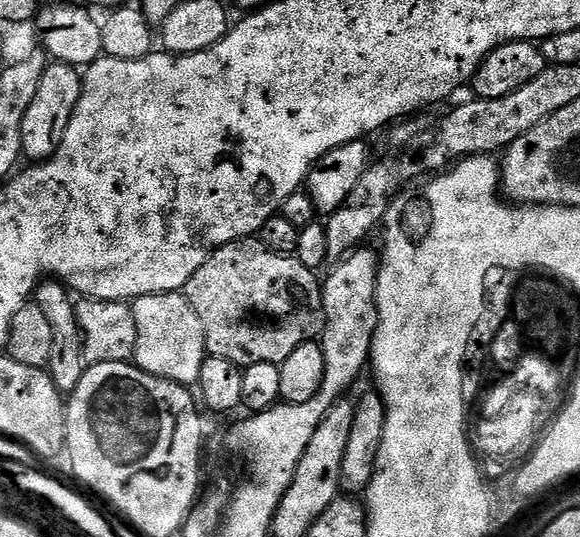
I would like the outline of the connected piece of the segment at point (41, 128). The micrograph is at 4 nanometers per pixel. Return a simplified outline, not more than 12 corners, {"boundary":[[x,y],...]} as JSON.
{"boundary":[[77,67],[44,69],[20,125],[23,157],[46,162],[83,90]]}

